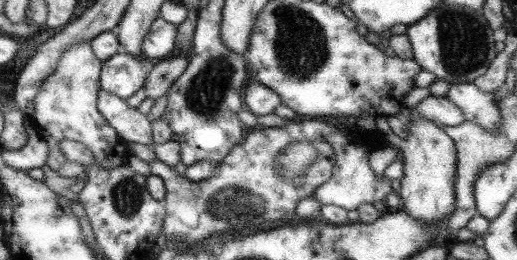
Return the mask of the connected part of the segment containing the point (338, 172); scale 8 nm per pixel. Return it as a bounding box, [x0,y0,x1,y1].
[314,119,390,211]

